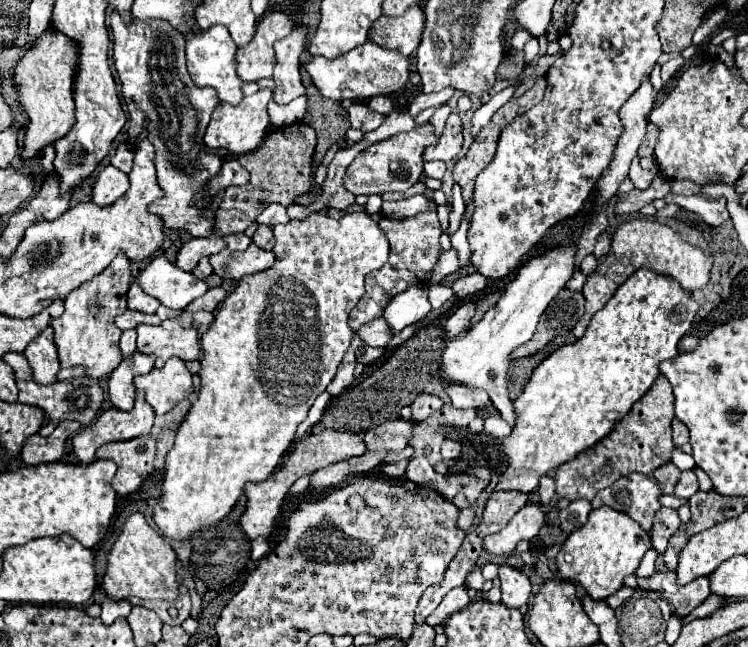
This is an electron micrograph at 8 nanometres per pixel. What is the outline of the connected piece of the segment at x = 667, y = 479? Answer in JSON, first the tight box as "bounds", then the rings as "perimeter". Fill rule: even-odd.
{"bounds":[653,461,679,495],"perimeter":[[[669,461],[669,463],[661,465],[659,469],[655,469],[653,477],[655,477],[659,489],[661,489],[663,493],[671,495],[671,493],[673,493],[673,487],[675,487],[675,483],[677,483],[677,479],[679,479],[679,469]]]}

